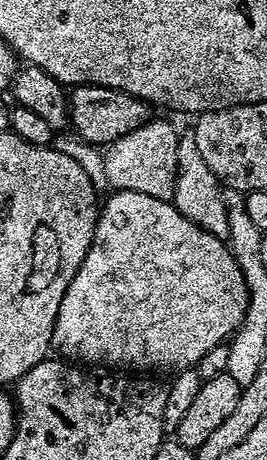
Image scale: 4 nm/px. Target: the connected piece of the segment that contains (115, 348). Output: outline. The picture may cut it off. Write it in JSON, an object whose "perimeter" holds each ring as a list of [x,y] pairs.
{"perimeter":[[[118,190],[112,193],[109,193],[108,199],[103,199],[102,205],[99,207],[97,216],[96,216],[96,227],[94,228],[94,236],[92,237],[92,243],[90,248],[86,252],[86,260],[82,260],[82,264],[78,268],[78,272],[74,276],[74,280],[70,280],[70,288],[66,288],[66,296],[62,296],[62,304],[58,308],[58,316],[56,317],[56,323],[54,324],[54,332],[52,333],[52,346],[54,347],[55,353],[56,350],[61,359],[71,360],[73,363],[80,364],[83,363],[83,358],[88,362],[97,362],[97,367],[100,368],[112,368],[108,366],[140,366],[145,362],[148,366],[169,366],[172,369],[172,372],[179,372],[181,370],[186,370],[192,367],[195,367],[202,360],[202,356],[206,356],[210,352],[210,348],[215,346],[227,343],[229,339],[235,335],[236,331],[239,330],[240,326],[244,322],[244,314],[247,312],[248,306],[248,292],[247,286],[243,280],[243,274],[240,271],[240,267],[235,262],[232,257],[232,252],[229,250],[229,247],[225,245],[223,241],[217,235],[206,232],[202,227],[195,226],[189,218],[186,218],[179,214],[175,208],[175,205],[171,201],[163,202],[158,200],[154,196],[146,196],[144,192],[130,192],[129,190]]]}

